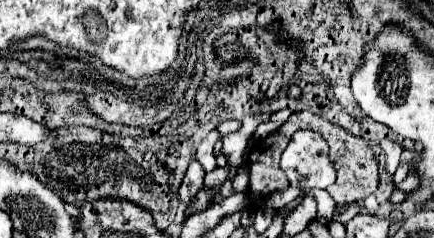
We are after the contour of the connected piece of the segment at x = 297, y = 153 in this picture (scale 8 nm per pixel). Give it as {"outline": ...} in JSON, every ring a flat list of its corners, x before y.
{"outline":[[313,130,293,134,281,154,281,170,289,178,289,186,303,190,325,190,337,178,337,170,329,158,329,146,323,136]]}

